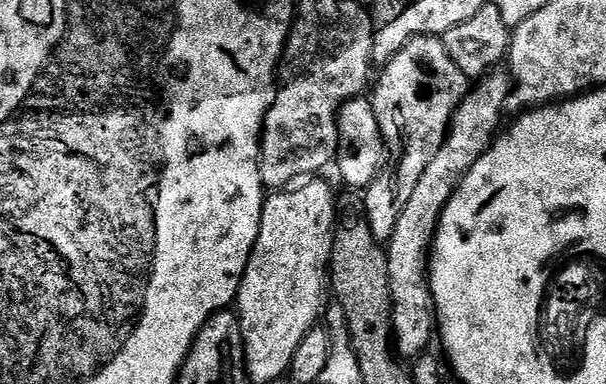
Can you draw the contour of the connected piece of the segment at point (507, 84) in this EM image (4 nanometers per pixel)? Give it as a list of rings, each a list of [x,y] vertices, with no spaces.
[[[492,69],[478,80],[463,97],[463,103],[453,113],[447,140],[441,145],[437,157],[429,161],[421,181],[413,189],[401,217],[397,217],[397,229],[386,240],[385,250],[389,265],[389,293],[391,294],[391,326],[393,346],[404,360],[414,361],[428,350],[431,338],[437,335],[435,299],[431,295],[429,256],[435,242],[435,230],[441,213],[459,187],[459,183],[477,165],[477,161],[490,148],[500,130],[499,122],[505,116],[507,99],[511,96],[512,81],[506,70]]]

